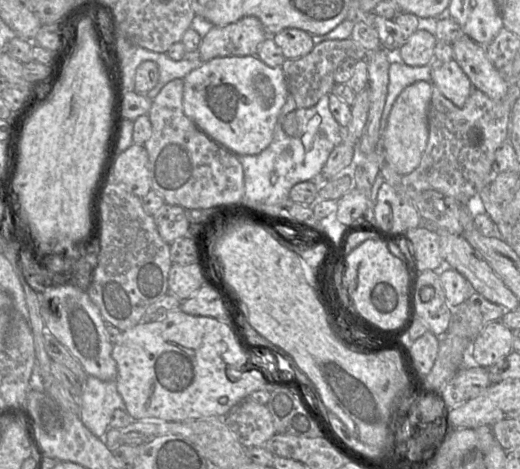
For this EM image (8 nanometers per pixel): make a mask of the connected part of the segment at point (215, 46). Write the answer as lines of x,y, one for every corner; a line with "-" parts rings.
244,17
226,26
206,25
205,35
198,48
202,63
214,58
256,55
268,36
259,19

